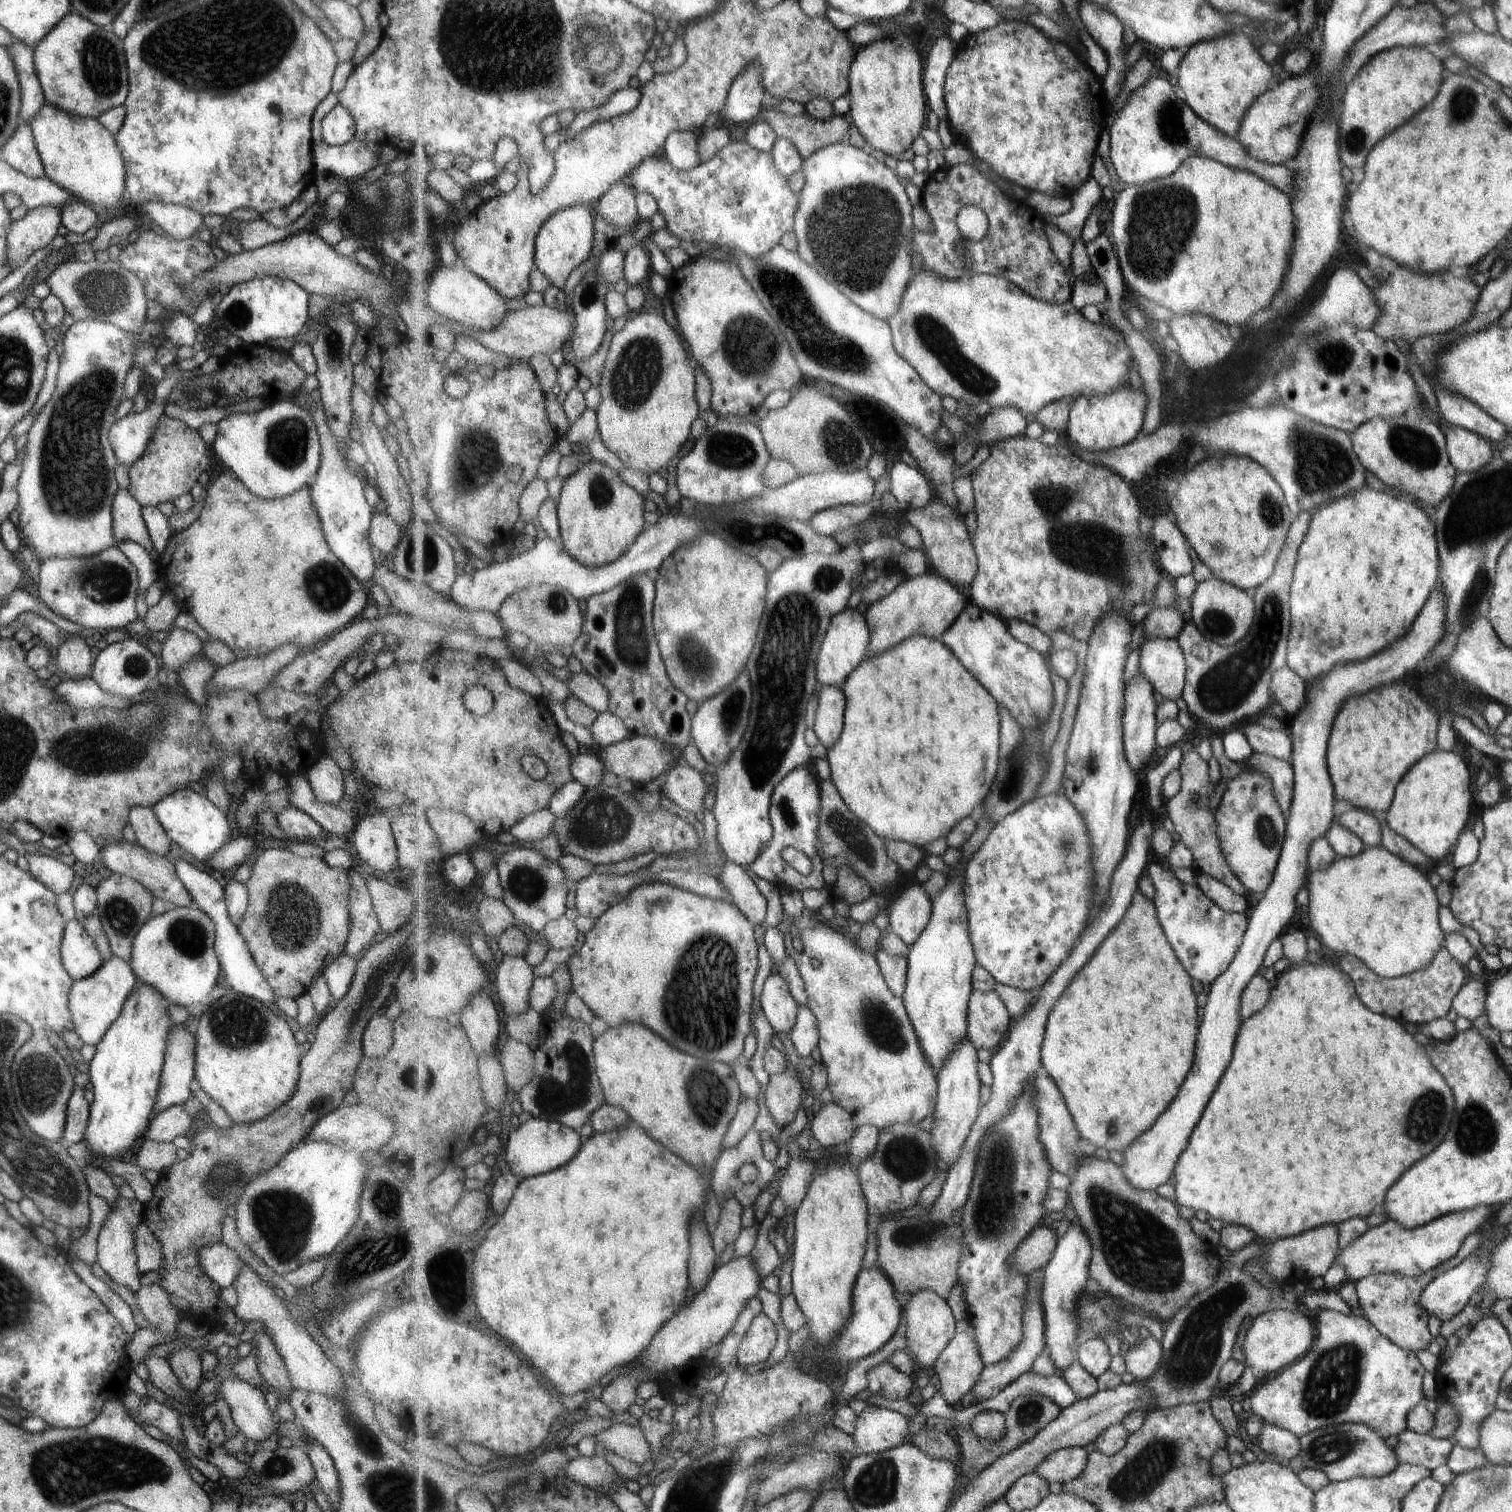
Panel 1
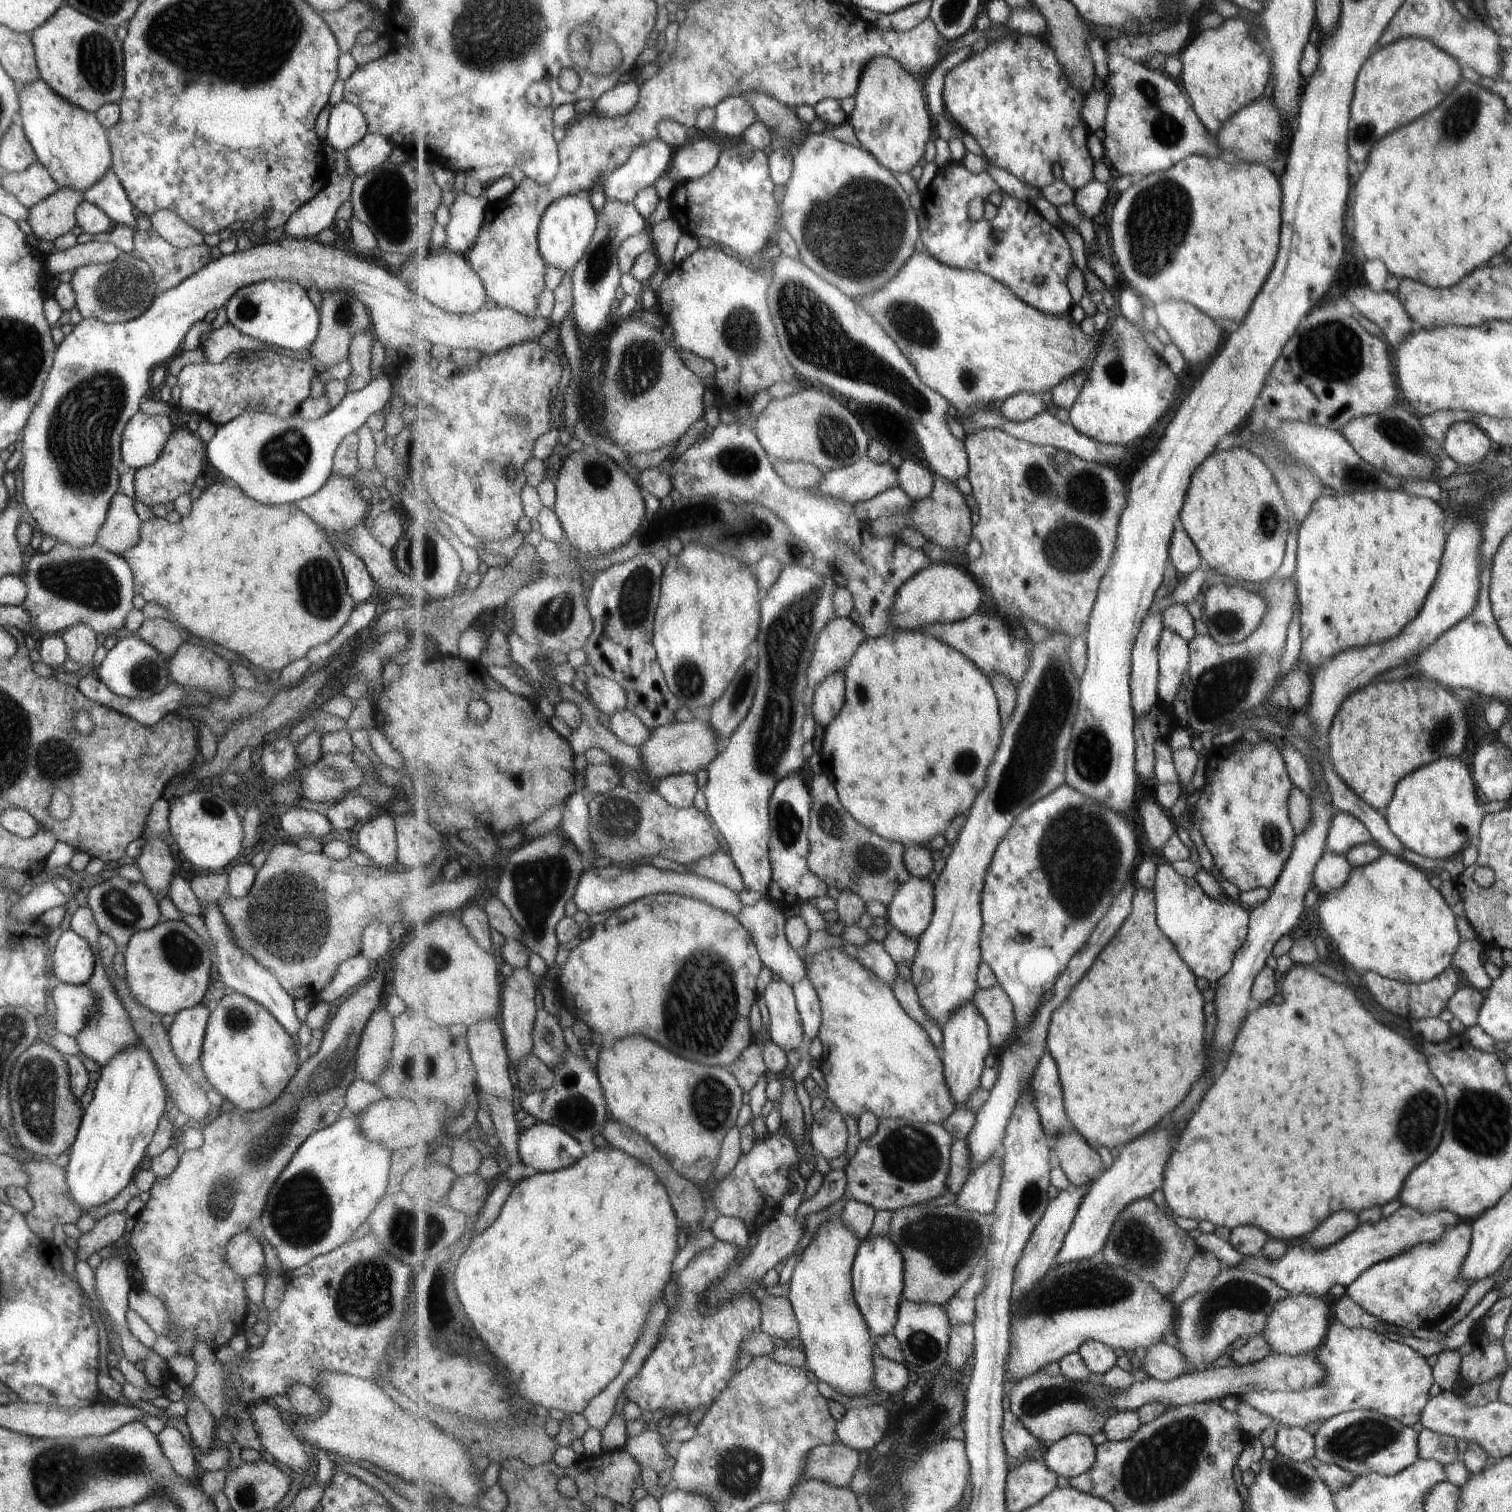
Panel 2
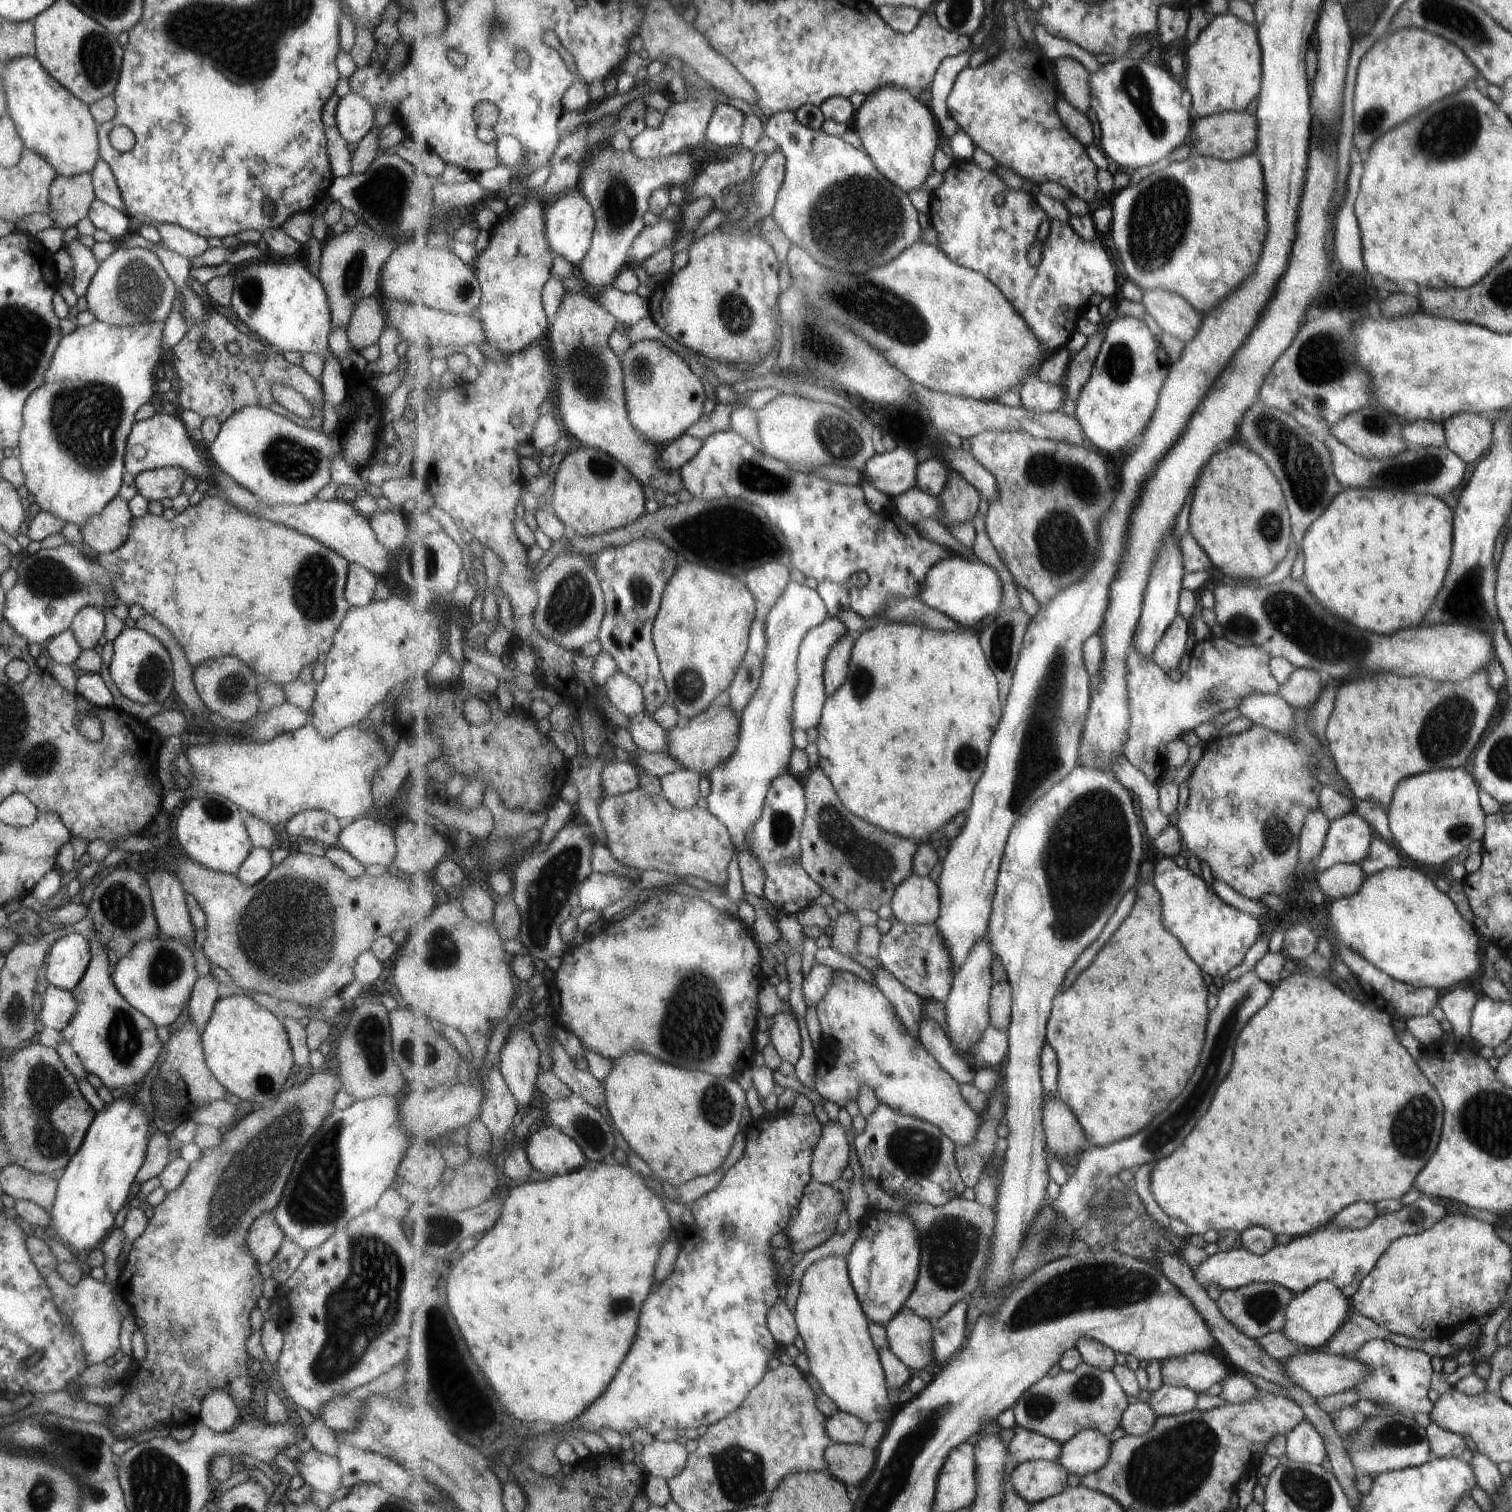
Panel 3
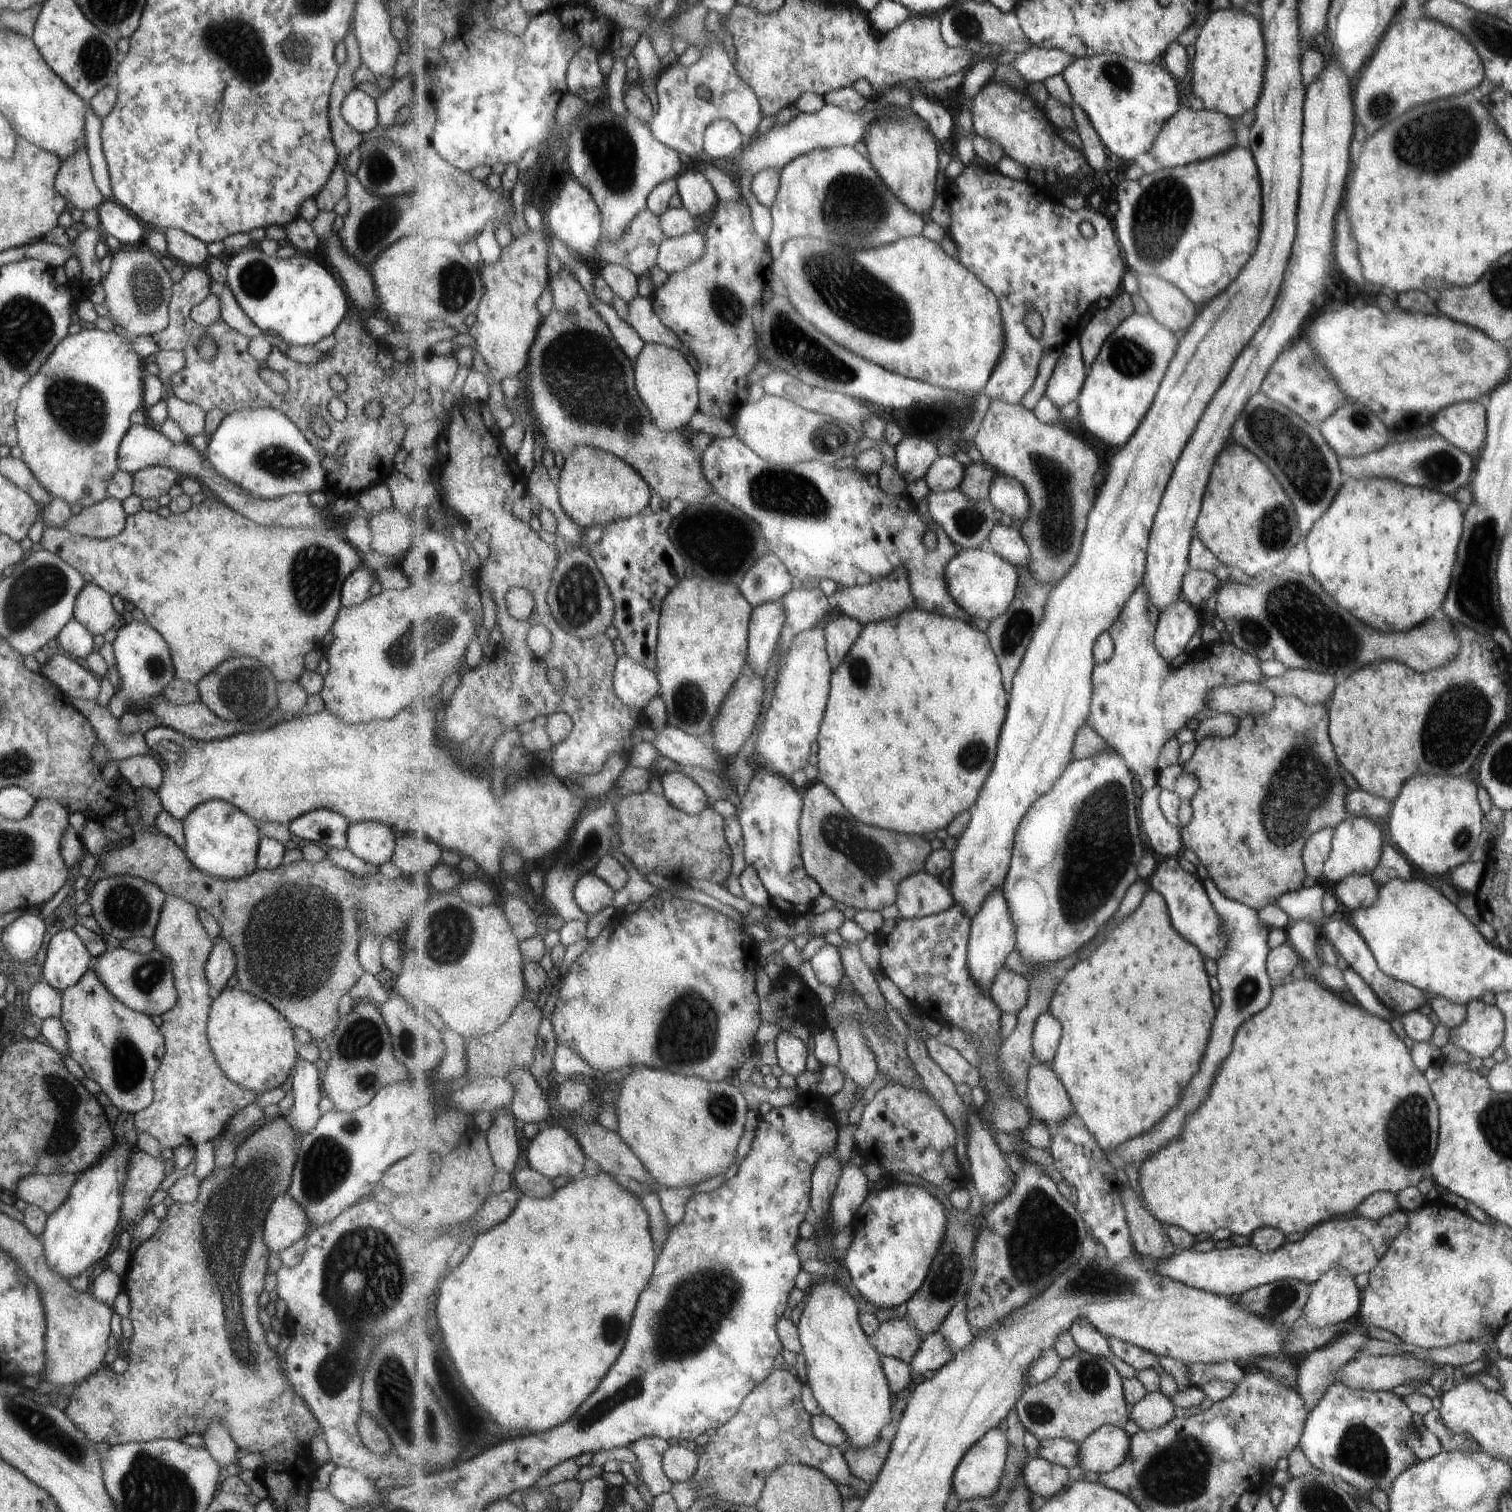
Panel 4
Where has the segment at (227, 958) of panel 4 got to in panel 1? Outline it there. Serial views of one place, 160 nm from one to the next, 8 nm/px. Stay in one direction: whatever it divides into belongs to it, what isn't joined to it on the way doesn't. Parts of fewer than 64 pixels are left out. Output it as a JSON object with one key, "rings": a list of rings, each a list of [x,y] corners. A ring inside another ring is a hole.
{"rings":[[[173,1024],[167,1034],[161,1080],[149,1118],[153,1119],[155,1114],[169,1106],[183,1104],[191,1095],[189,1083],[194,1078],[194,1056],[195,1034],[189,1032],[184,1024]]]}

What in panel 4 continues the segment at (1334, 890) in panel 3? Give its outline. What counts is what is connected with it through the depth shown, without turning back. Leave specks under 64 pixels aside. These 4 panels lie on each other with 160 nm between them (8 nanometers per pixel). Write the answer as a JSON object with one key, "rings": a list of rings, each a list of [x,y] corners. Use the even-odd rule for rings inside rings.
{"rings":[[[1351,874],[1335,884],[1334,897],[1351,911],[1369,908],[1373,902],[1376,902],[1377,887],[1369,875]]]}

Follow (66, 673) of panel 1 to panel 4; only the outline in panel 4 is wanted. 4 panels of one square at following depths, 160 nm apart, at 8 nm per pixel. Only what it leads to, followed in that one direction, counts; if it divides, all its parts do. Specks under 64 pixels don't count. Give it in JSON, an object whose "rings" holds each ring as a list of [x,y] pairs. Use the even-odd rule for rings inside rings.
{"rings":[[[87,582],[75,594],[72,617],[97,640],[121,618],[114,610],[109,594],[103,588]]]}

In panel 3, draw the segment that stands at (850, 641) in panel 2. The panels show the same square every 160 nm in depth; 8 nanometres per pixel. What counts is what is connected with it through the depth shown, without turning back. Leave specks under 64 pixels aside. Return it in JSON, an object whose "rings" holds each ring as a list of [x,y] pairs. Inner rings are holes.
{"rings":[[[830,617],[826,622],[817,626],[800,647],[800,658],[797,662],[799,671],[799,684],[795,688],[795,698],[793,698],[793,730],[806,732],[809,728],[818,728],[822,720],[824,705],[828,700],[825,685],[825,666],[831,650],[846,636],[849,631],[845,624],[836,617]]]}

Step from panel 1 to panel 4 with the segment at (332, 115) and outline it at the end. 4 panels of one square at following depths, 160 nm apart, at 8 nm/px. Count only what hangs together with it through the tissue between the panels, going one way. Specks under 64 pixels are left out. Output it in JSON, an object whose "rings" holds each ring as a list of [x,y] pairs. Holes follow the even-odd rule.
{"rings":[[[354,87],[343,98],[341,116],[353,130],[364,136],[377,127],[375,99]]]}

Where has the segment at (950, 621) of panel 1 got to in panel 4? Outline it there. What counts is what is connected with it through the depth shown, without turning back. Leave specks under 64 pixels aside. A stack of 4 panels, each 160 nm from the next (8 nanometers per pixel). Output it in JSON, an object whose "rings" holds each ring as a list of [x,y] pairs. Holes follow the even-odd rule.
{"rings":[[[988,545],[967,551],[960,550],[945,570],[949,594],[959,602],[959,606],[963,606],[965,612],[969,612],[974,619],[982,618],[989,622],[1009,611],[1017,596],[1019,578],[1020,569],[1003,560]]]}

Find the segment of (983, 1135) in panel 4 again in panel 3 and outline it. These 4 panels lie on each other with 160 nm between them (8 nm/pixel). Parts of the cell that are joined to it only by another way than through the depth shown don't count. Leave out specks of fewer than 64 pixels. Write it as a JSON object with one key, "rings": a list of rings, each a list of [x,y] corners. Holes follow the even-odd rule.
{"rings":[[[838,972],[836,978],[833,978],[829,993],[816,1005],[816,1014],[822,1026],[823,1045],[815,1076],[815,1090],[822,1098],[842,1109],[851,1100],[859,1097],[861,1086],[871,1086],[880,1103],[891,1106],[899,1114],[915,1116],[932,1123],[952,1139],[956,1146],[975,1144],[977,1130],[982,1126],[981,1118],[984,1118],[984,1115],[979,1115],[969,1106],[957,1080],[925,1050],[920,1040],[909,1034],[895,1007],[879,987],[861,980],[857,974]]]}

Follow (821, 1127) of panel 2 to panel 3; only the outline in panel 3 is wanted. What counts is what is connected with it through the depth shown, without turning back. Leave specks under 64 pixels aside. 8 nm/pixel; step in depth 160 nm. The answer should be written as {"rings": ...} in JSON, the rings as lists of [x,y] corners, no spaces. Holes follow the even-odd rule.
{"rings":[[[836,1121],[823,1128],[823,1136],[817,1144],[812,1161],[812,1178],[821,1184],[831,1185],[841,1179],[849,1167],[849,1140],[845,1130]]]}

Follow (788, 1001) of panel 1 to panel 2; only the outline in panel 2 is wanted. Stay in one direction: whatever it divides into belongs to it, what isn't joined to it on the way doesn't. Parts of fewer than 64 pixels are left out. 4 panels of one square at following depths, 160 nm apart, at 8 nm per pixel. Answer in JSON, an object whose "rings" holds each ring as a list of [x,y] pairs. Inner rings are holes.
{"rings":[[[781,979],[771,981],[763,994],[770,1012],[771,1040],[787,1052],[800,1052],[806,1039],[794,988]]]}

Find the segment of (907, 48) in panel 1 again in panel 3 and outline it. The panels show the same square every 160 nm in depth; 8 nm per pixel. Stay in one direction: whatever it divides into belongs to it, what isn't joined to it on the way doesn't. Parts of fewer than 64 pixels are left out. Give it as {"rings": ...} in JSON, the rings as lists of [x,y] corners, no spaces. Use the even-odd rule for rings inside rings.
{"rings":[[[897,86],[881,87],[867,95],[867,102],[857,110],[852,123],[866,154],[890,182],[905,193],[924,188],[934,173],[934,160],[940,148],[941,131],[929,105]]]}

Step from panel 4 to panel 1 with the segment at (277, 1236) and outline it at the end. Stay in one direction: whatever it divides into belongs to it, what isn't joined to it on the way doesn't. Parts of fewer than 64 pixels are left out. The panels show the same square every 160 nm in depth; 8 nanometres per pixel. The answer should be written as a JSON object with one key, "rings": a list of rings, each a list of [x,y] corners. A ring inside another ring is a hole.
{"rings":[[[220,1242],[199,1248],[197,1258],[199,1258],[199,1266],[205,1272],[205,1276],[222,1289],[233,1284],[235,1276],[245,1264],[233,1249],[227,1248]]]}

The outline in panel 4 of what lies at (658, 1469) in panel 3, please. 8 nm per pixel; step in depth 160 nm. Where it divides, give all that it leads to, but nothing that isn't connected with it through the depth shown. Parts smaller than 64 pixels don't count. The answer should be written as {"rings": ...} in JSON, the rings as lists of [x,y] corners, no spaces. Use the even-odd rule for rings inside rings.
{"rings":[[[684,1443],[670,1446],[663,1454],[663,1470],[672,1482],[688,1482],[699,1468],[699,1456]]]}

